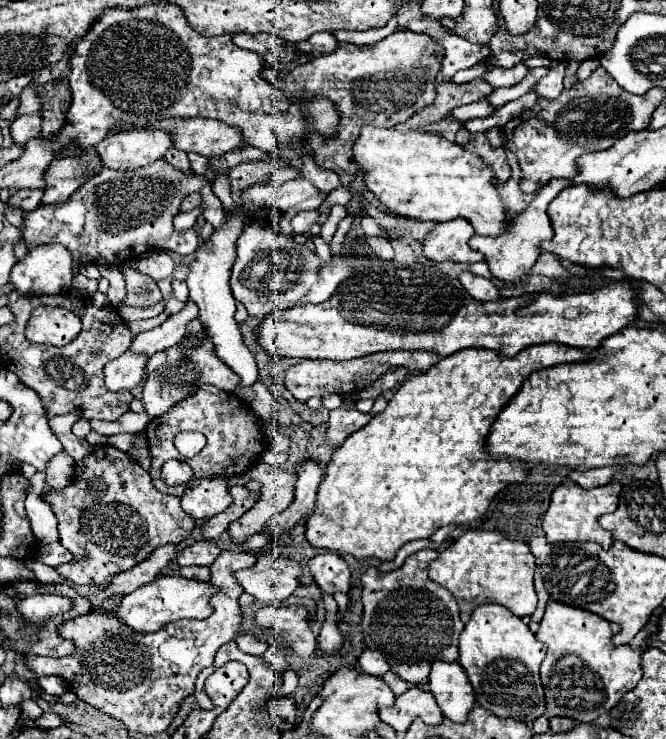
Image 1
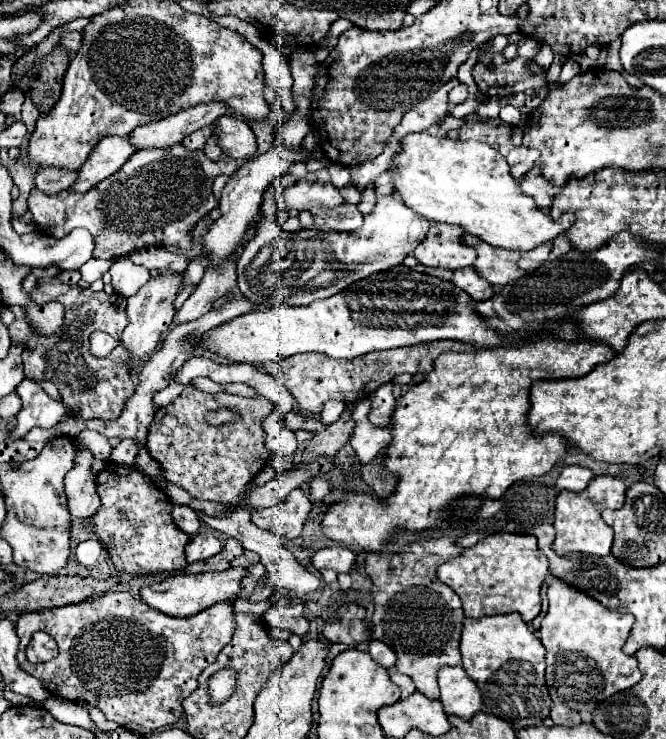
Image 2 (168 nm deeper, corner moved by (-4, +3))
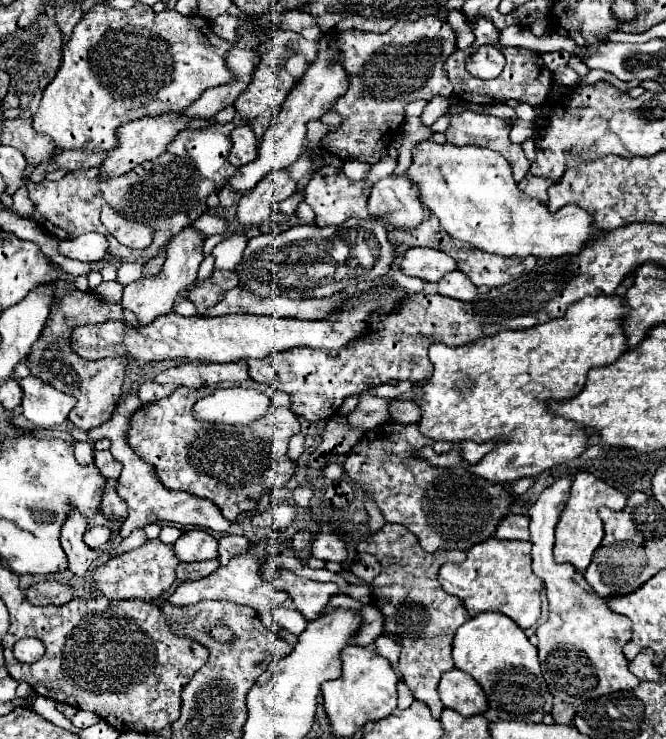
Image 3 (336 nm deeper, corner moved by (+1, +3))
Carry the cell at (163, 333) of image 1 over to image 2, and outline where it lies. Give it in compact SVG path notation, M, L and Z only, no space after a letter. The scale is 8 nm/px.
M236 258L228 260L228 264L222 264L220 268L212 270L212 272L204 274L200 284L190 294L190 298L176 312L174 322L184 324L184 322L200 318L202 314L206 314L212 308L212 304L220 296L230 292L234 286L236 286Z

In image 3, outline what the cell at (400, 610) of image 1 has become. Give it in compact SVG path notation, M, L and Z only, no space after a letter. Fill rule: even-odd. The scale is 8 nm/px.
M385 524L381 532L361 542L357 548L377 548L381 556L381 574L371 584L373 604L385 616L385 632L393 634L401 640L401 658L399 658L399 674L407 688L413 692L415 700L429 706L431 716L439 720L443 712L443 704L437 694L437 684L443 672L455 668L451 658L451 644L457 628L465 624L471 616L463 608L463 602L447 592L437 582L439 568L449 560L465 560L463 550L439 550L429 554L419 550L419 540L401 524ZM393 548L401 548L395 558ZM409 548L413 548L409 556Z

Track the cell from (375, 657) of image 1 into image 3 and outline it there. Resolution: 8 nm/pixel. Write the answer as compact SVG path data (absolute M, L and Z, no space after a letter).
M381 634L375 640L375 652L381 654L383 658L387 658L391 662L393 668L397 668L397 660L399 660L399 640L395 640L395 636L385 636Z

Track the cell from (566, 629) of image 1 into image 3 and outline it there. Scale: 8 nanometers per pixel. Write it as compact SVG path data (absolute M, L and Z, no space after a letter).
M561 478L541 492L539 500L529 508L529 532L533 544L533 572L545 582L549 598L549 620L537 628L541 674L549 692L557 700L579 706L583 700L595 696L631 690L639 684L639 680L629 672L629 662L623 656L623 646L631 640L633 632L631 620L611 612L607 604L591 592L591 588L583 582L583 576L571 568L571 564L559 564L553 558L553 532L563 512L563 504L569 500L569 488L571 480Z

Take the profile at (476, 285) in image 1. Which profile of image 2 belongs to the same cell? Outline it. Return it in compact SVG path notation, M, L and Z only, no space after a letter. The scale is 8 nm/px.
M472 266L456 270L452 282L458 288L462 288L466 294L470 294L474 300L486 300L486 298L490 298L494 294L492 286L480 274L476 274L476 270Z

